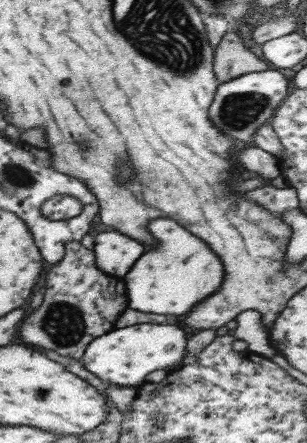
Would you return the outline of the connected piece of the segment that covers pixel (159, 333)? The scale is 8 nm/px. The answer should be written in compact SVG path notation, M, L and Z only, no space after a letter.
M134 324L114 332L108 332L92 340L84 349L80 362L89 373L105 384L117 387L137 388L144 377L154 370L170 370L172 364L180 362L186 346L186 336L180 328L170 324Z

